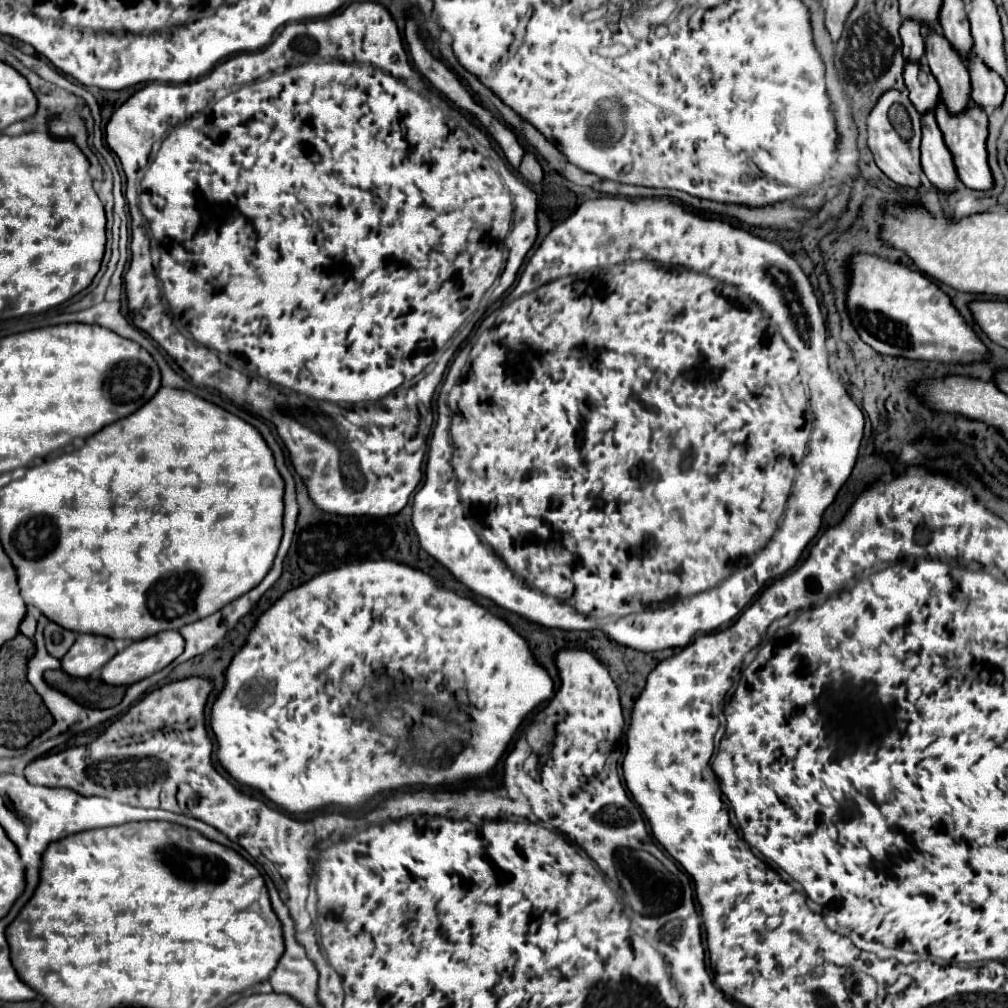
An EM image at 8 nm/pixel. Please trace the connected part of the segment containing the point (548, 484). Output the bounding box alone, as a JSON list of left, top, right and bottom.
[411,197,865,653]

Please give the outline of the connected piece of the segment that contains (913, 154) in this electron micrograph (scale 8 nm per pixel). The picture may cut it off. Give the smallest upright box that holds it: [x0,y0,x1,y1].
[867,91,925,189]

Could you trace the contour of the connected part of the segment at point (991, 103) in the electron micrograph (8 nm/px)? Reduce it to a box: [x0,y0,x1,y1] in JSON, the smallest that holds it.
[969,59,1005,111]

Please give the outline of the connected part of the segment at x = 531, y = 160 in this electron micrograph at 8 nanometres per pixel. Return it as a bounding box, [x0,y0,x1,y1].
[519,153,543,185]

